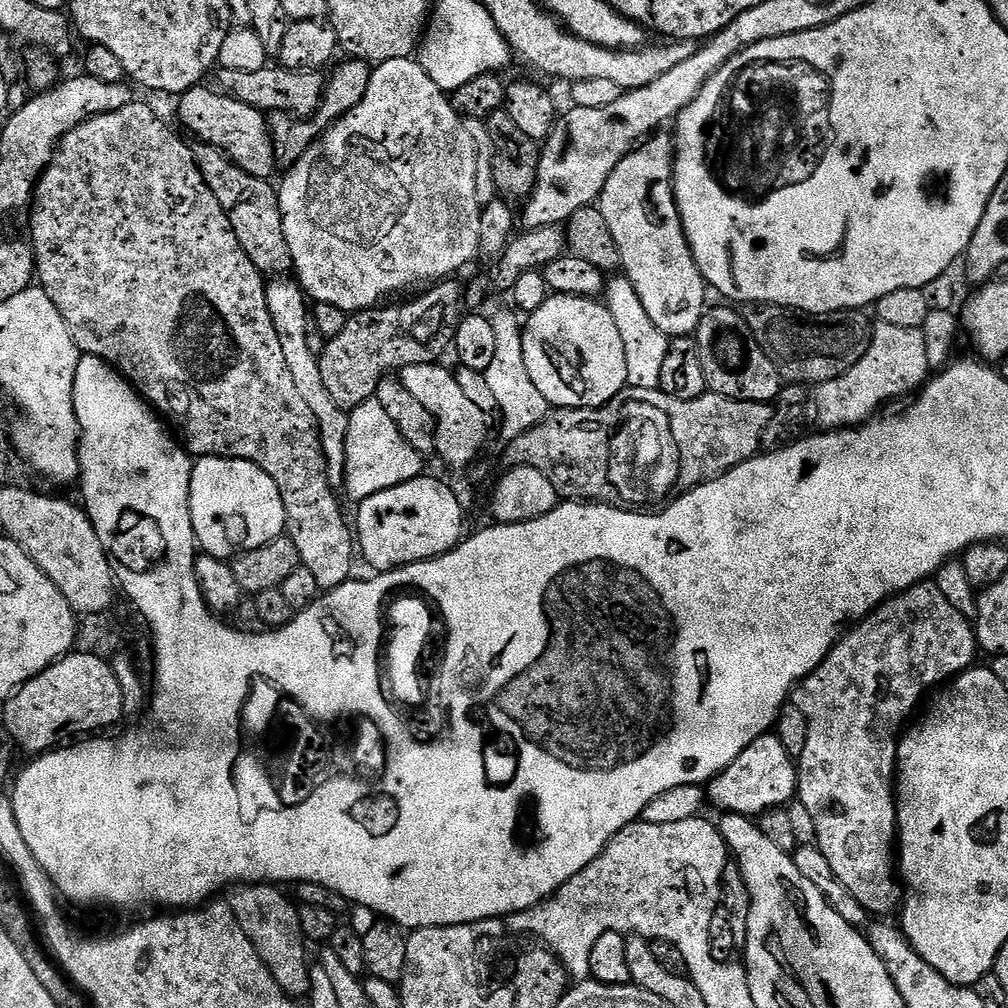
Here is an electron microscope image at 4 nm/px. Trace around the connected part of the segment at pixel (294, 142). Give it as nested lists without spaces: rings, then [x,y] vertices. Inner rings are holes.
[[[341,59],[327,73],[324,97],[320,99],[318,110],[311,118],[297,118],[288,115],[287,112],[273,112],[268,116],[268,130],[272,134],[276,163],[281,169],[287,170],[296,164],[298,158],[302,158],[302,154],[306,154],[306,150],[315,140],[320,139],[347,112],[354,110],[354,106],[358,106],[358,102],[362,102],[362,98],[366,98],[366,86],[370,86],[372,70],[373,65],[369,64],[367,60]]]

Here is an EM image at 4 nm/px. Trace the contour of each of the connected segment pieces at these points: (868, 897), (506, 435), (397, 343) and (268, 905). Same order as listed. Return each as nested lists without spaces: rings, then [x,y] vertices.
[[[936,583],[916,584],[910,590],[891,596],[865,620],[853,624],[790,697],[791,707],[802,710],[808,723],[806,750],[798,757],[798,799],[814,818],[815,847],[826,854],[830,870],[834,870],[838,882],[858,898],[865,913],[888,912],[898,904],[894,875],[894,845],[898,840],[894,785],[896,750],[902,732],[899,724],[919,706],[920,699],[928,691],[931,693],[953,676],[973,667],[977,663],[976,652],[973,621],[946,602]]]
[[[515,311],[512,312],[500,312],[497,316],[491,317],[492,357],[490,366],[484,372],[486,383],[490,385],[490,391],[494,394],[496,412],[501,420],[500,436],[504,442],[510,442],[521,436],[526,430],[541,424],[550,411],[548,400],[542,398],[538,386],[534,386],[534,382],[530,382],[530,374],[526,370],[524,351],[522,350],[524,341],[522,320],[519,320],[521,317]]]
[[[445,278],[433,283],[424,291],[428,290],[429,292],[422,293],[417,300],[408,300],[405,304],[392,304],[389,308],[384,308],[385,306],[364,308],[361,312],[351,313],[346,327],[342,329],[342,334],[338,334],[333,340],[323,345],[324,353],[321,351],[318,356],[322,370],[322,383],[338,407],[351,410],[362,406],[362,402],[375,397],[377,386],[391,373],[388,372],[391,368],[399,370],[417,361],[421,364],[435,364],[447,348],[449,351],[453,347],[456,327],[460,325],[462,319],[464,288],[456,278]]]
[[[242,884],[227,893],[226,903],[232,907],[234,918],[238,918],[242,934],[246,934],[254,950],[258,950],[258,958],[262,958],[270,974],[274,974],[274,982],[282,986],[287,996],[304,998],[312,984],[312,973],[308,952],[304,949],[306,937],[300,925],[300,908],[291,899],[288,901],[280,891],[279,887],[271,884]]]

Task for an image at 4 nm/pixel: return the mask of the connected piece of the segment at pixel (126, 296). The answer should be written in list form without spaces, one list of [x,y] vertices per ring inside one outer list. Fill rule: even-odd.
[[[129,102],[122,106],[122,110],[91,116],[86,122],[66,133],[60,141],[47,170],[40,175],[40,181],[36,184],[30,205],[31,212],[30,243],[36,254],[38,284],[44,289],[50,302],[58,306],[58,314],[62,314],[77,350],[86,356],[102,358],[116,369],[161,417],[169,421],[172,419],[183,447],[193,457],[224,456],[228,460],[245,460],[266,470],[266,474],[274,478],[278,494],[282,494],[286,510],[286,535],[294,542],[303,568],[314,574],[322,590],[337,588],[353,579],[354,532],[349,521],[348,524],[344,521],[344,512],[336,501],[337,491],[328,481],[320,429],[316,426],[314,414],[310,414],[310,406],[306,406],[306,402],[299,396],[294,386],[294,377],[290,375],[290,366],[286,366],[286,357],[282,355],[282,342],[278,342],[278,330],[274,330],[274,322],[266,306],[265,277],[254,266],[254,262],[246,258],[246,250],[242,250],[242,242],[238,242],[238,234],[234,234],[234,226],[230,226],[226,210],[222,210],[218,198],[214,198],[210,186],[206,186],[202,178],[200,167],[196,165],[196,159],[192,156],[192,148],[184,145],[156,117],[155,110],[147,108],[144,104]]]

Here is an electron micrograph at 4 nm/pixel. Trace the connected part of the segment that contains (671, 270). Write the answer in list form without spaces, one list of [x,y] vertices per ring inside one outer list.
[[[656,134],[645,139],[618,166],[614,166],[614,174],[606,182],[598,201],[602,218],[606,218],[606,226],[610,226],[610,234],[614,234],[614,242],[618,242],[620,251],[620,268],[623,275],[634,286],[638,298],[642,298],[642,306],[646,306],[646,314],[650,314],[650,322],[658,326],[664,335],[692,336],[700,320],[704,317],[704,288],[706,281],[694,262],[694,254],[688,245],[688,239],[682,226],[680,211],[676,205],[676,191],[672,185],[674,167],[674,140],[671,135]]]

